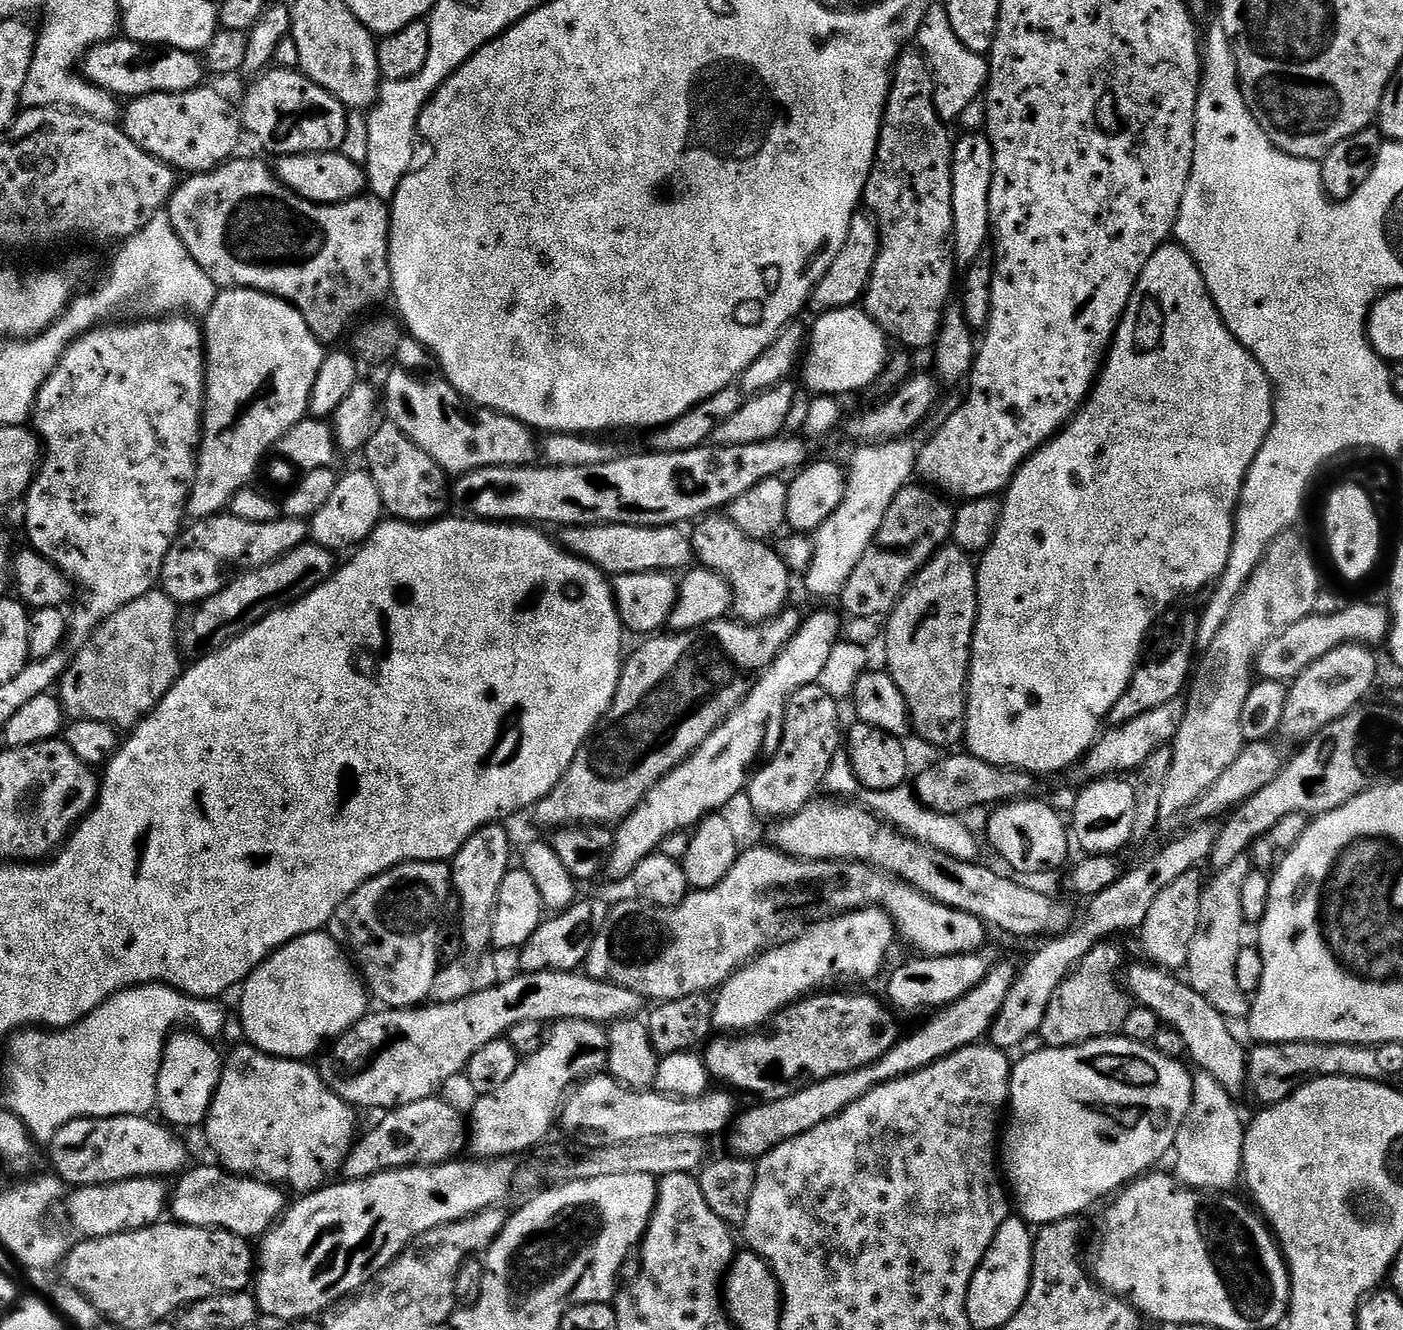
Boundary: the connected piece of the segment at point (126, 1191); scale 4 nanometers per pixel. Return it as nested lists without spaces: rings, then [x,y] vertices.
[[[139,1176],[113,1184],[80,1186],[67,1197],[67,1208],[67,1223],[73,1229],[76,1227],[84,1238],[102,1238],[142,1230],[165,1219],[170,1208],[170,1184],[167,1179],[158,1176]]]

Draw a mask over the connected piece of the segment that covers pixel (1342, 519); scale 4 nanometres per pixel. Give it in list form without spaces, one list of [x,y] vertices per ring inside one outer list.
[[[1359,483],[1344,484],[1328,496],[1328,505],[1324,508],[1324,532],[1328,535],[1328,552],[1336,563],[1336,568],[1348,580],[1364,580],[1372,572],[1376,559],[1380,556],[1380,516],[1377,505],[1362,490]]]

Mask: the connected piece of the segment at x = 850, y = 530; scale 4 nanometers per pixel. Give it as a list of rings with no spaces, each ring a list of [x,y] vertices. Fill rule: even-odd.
[[[897,438],[895,440],[868,442],[857,447],[860,449],[853,454],[852,465],[847,465],[846,468],[846,483],[842,502],[838,506],[838,510],[834,510],[834,514],[830,514],[830,518],[826,518],[826,522],[822,522],[822,526],[816,529],[814,533],[812,564],[802,576],[810,595],[834,596],[834,598],[841,595],[847,580],[854,573],[855,567],[858,566],[858,562],[861,561],[872,540],[876,538],[879,527],[882,526],[883,518],[886,516],[891,502],[894,501],[895,495],[910,484],[913,479],[911,476],[917,475],[916,453],[918,448],[915,443],[912,445],[910,441],[911,439],[908,438]]]

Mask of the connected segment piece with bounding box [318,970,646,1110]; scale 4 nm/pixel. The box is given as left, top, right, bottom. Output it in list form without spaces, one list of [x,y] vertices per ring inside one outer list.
[[[583,971],[574,972],[526,972],[516,974],[513,980],[499,982],[492,988],[472,993],[460,1001],[449,1004],[429,1003],[414,1008],[393,1008],[391,1010],[369,1011],[353,1028],[336,1037],[327,1049],[328,1057],[318,1064],[320,1076],[345,1102],[357,1109],[380,1108],[387,1110],[406,1106],[410,1102],[422,1102],[422,1098],[437,1095],[447,1080],[463,1073],[470,1058],[486,1042],[494,1042],[507,1037],[508,1032],[518,1026],[518,1022],[538,1022],[545,1026],[557,1020],[585,1020],[601,1026],[611,1026],[617,1020],[636,1018],[645,1011],[646,1001],[634,990],[614,986],[590,978]]]

